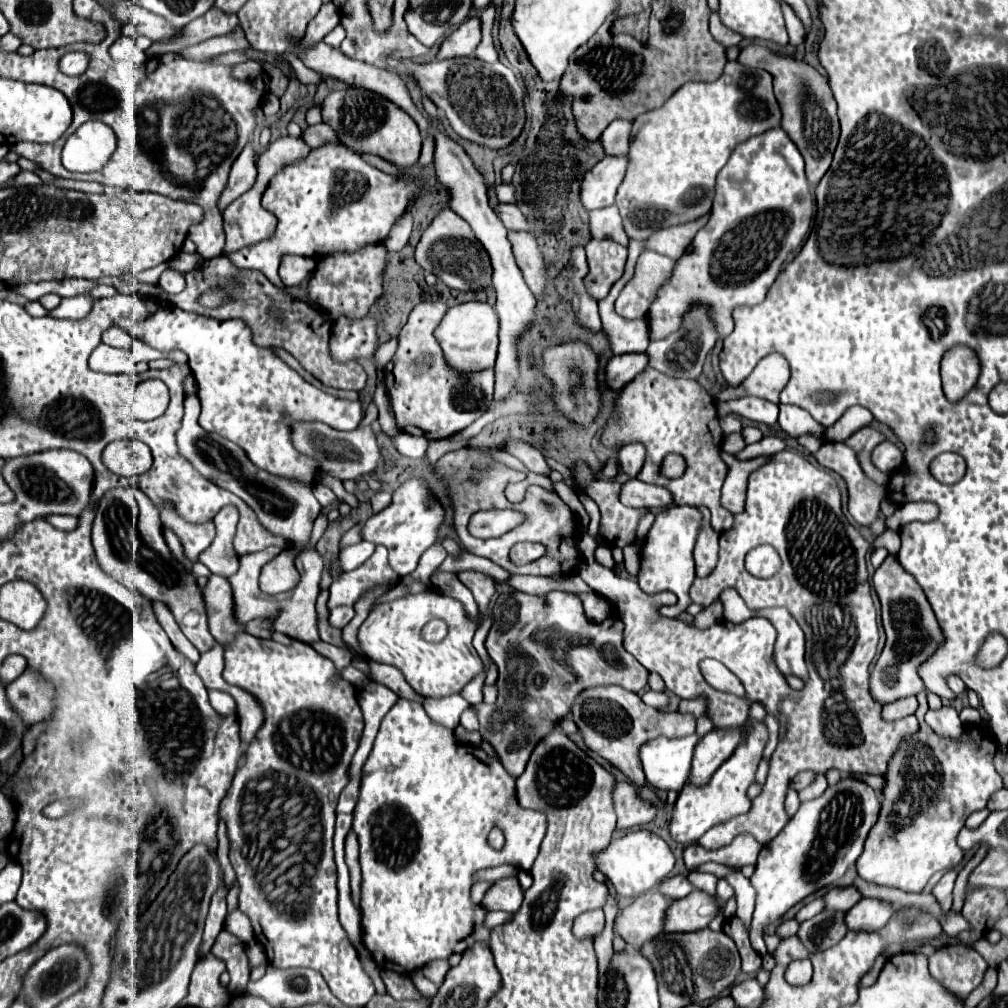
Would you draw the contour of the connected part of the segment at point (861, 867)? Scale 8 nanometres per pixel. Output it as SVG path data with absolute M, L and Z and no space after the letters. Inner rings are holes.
M920 693L918 701L920 707L916 711L916 717L920 721L920 731L906 735L888 763L888 769L884 773L886 785L882 787L882 809L878 821L868 833L868 839L864 843L864 853L858 859L858 875L864 881L876 885L888 885L912 893L920 893L936 871L948 871L964 861L964 851L956 845L956 837L960 829L964 827L970 813L984 809L990 795L994 795L1004 787L1002 777L994 767L994 757L998 749L994 737L984 731L980 733L980 727L972 727L972 725L968 725L958 739L942 737L936 731L932 731L924 721L926 695Z

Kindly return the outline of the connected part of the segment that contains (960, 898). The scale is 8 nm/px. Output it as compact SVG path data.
M985 845L979 847L973 858L965 865L965 867L958 873L954 889L953 889L953 904L951 910L960 913L966 898L966 885L970 873L979 865L984 859L988 851Z

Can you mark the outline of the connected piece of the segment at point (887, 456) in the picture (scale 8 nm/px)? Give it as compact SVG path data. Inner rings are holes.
M883 441L874 449L872 461L880 471L898 471L904 461L904 455L892 441Z

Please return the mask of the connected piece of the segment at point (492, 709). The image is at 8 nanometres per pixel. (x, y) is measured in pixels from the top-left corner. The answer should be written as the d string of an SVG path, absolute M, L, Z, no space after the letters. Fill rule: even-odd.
M510 591L498 595L492 611L494 623L486 639L486 649L498 667L498 699L494 705L476 705L474 711L482 725L480 735L496 747L500 763L512 777L522 775L534 747L570 715L572 703L582 691L600 685L618 685L638 693L648 683L648 671L640 667L640 663L636 663L636 659L632 659L632 655L628 655L622 647L624 625L620 619L616 619L616 615L604 619L602 623L586 619L582 603L574 593L550 591L546 595L528 595Z

